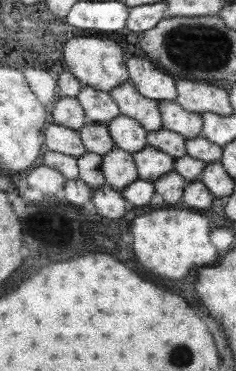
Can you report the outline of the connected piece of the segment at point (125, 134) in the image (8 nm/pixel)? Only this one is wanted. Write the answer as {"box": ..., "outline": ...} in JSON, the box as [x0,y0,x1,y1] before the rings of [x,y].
{"box":[106,114,148,153],"outline":[[[120,114],[106,124],[116,147],[128,153],[138,153],[148,144],[148,133],[135,119]]]}

